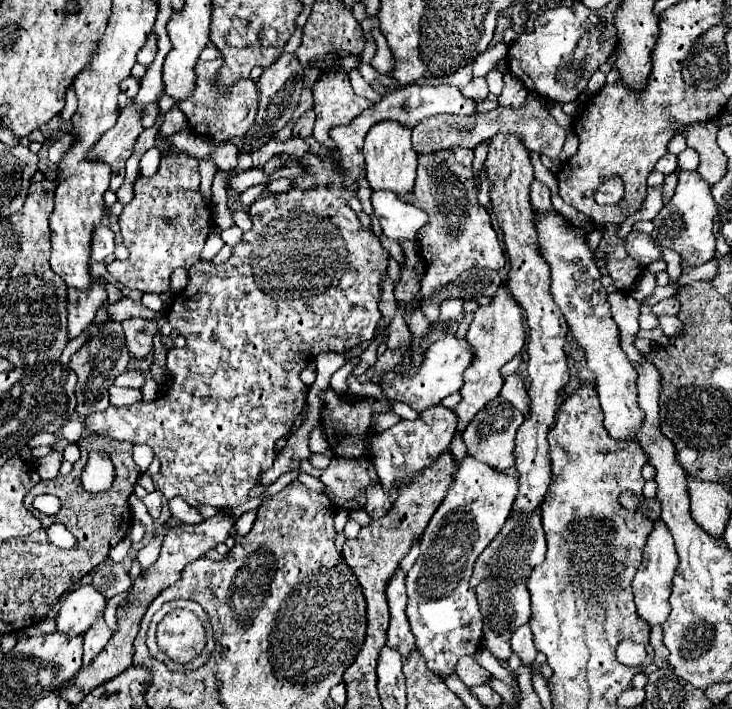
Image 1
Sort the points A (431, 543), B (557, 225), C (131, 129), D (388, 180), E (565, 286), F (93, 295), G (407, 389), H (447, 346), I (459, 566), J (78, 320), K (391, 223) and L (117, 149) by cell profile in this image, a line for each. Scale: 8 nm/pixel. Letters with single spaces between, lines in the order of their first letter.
A I
B E
C L
D
F J
G H
K

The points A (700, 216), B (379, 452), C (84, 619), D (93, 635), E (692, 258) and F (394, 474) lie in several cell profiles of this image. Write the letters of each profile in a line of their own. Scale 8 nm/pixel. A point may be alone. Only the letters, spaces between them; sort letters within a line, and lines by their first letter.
A E
B F
C
D

